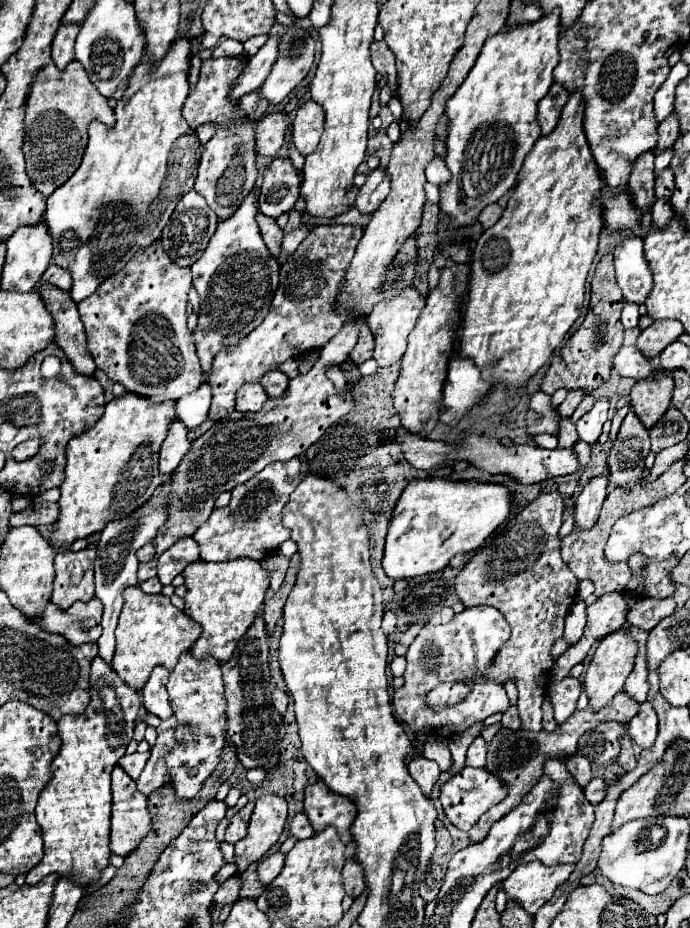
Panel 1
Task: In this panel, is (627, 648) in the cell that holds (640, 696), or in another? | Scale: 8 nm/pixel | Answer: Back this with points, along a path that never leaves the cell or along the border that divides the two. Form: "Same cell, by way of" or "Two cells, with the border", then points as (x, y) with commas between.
Two cells, with the border (623, 691), (626, 679), (635, 667), (639, 649), (638, 640), (635, 640), (625, 628)

